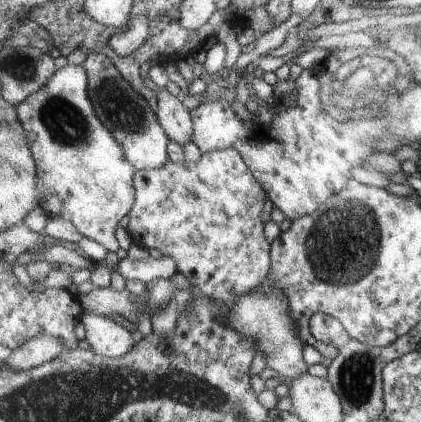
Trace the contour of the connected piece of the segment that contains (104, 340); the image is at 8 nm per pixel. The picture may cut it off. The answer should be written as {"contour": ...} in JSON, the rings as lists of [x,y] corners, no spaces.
{"contour":[[[84,312],[80,323],[85,328],[85,338],[90,347],[102,356],[123,357],[135,345],[131,331],[115,319]]]}

